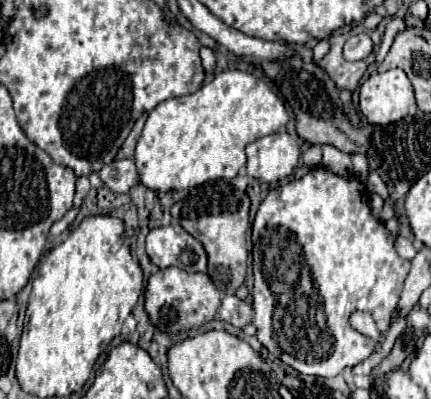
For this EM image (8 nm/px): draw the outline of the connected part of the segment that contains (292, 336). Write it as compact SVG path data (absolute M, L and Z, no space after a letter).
M318 167L302 179L272 189L260 203L252 223L252 243L253 324L258 329L258 341L274 357L302 375L336 377L346 367L354 367L374 353L376 341L354 331L348 325L348 317L356 309L368 311L372 313L378 331L386 333L410 273L410 261L394 251L394 243L386 237L384 223L370 213L368 191L362 181L356 177L338 177L332 171Z

